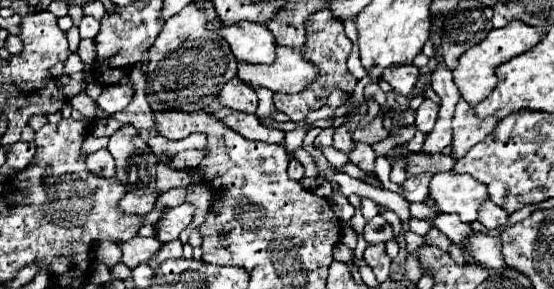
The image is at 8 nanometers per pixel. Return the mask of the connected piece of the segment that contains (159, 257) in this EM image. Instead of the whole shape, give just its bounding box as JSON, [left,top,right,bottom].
[150,240,182,270]

